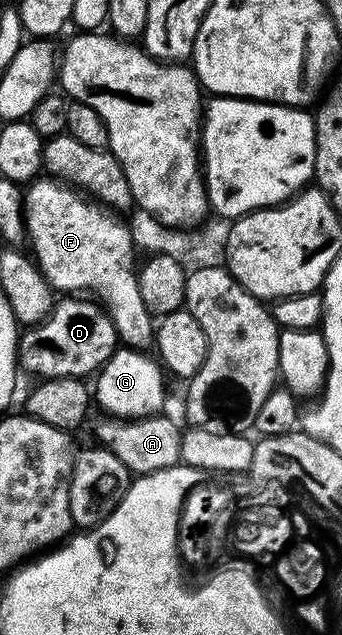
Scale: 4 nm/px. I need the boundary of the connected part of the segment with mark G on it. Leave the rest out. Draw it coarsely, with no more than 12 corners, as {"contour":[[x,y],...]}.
{"contour":[[120,346],[94,376],[93,399],[116,419],[164,410],[164,368]]}

